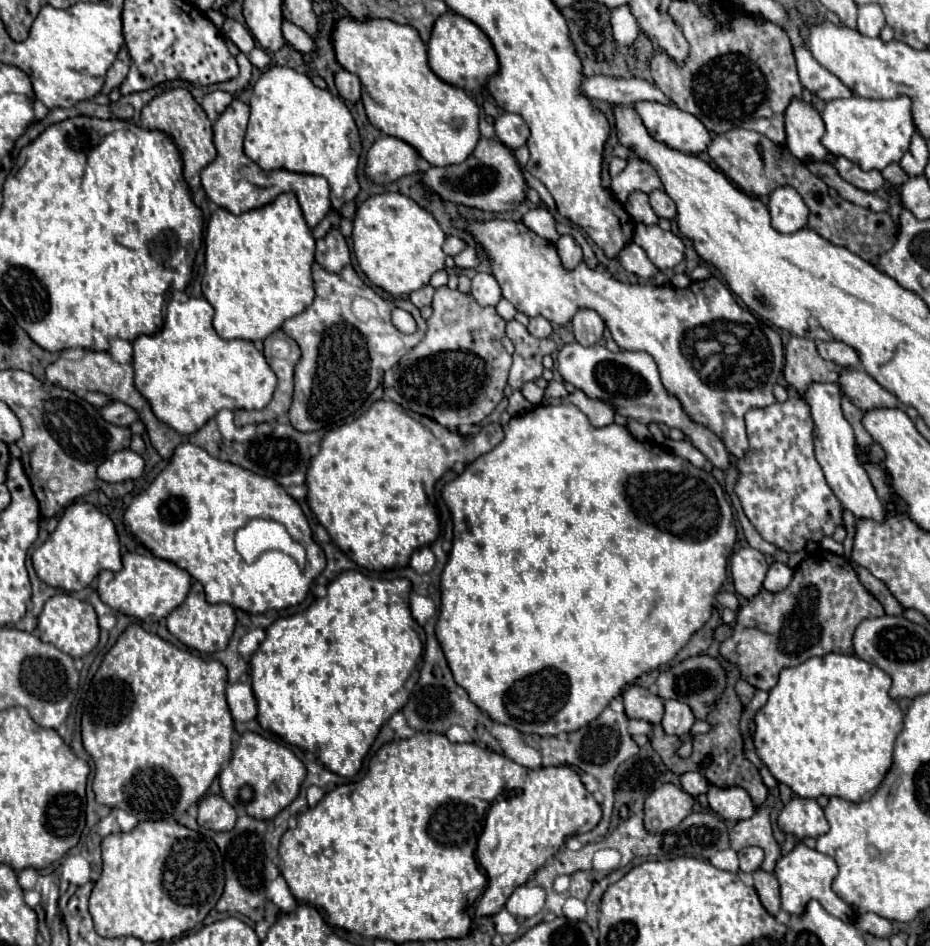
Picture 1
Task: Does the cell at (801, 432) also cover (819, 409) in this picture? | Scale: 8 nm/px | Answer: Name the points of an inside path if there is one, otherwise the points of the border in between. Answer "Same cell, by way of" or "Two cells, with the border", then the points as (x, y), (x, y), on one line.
Two cells, with the border (803, 395), (813, 420), (813, 443), (816, 460), (822, 467), (828, 486), (830, 486), (836, 498), (841, 502)

